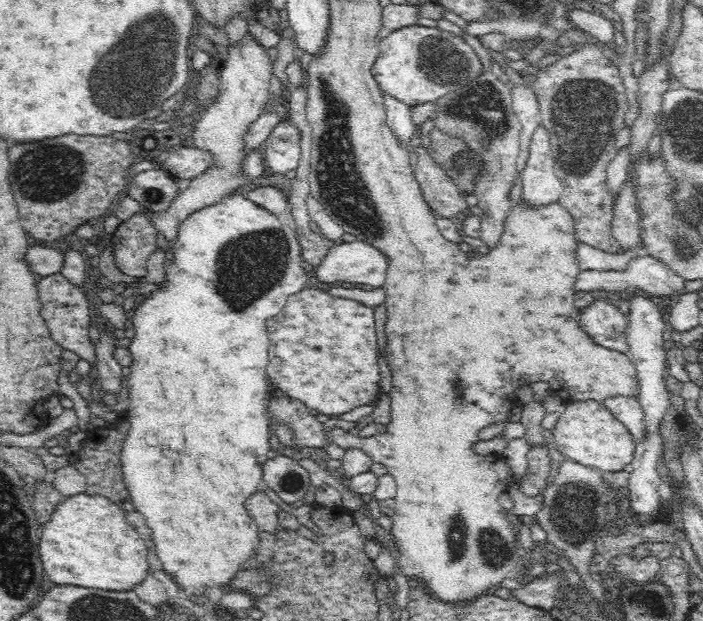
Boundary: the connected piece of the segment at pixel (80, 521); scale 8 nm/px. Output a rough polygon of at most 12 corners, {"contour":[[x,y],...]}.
{"contour":[[62,498],[38,548],[56,585],[122,592],[149,573],[126,510]]}

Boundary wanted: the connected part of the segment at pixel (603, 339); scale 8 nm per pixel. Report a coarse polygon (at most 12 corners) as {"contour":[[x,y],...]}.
{"contour":[[607,299],[581,310],[595,344],[627,353],[628,317]]}

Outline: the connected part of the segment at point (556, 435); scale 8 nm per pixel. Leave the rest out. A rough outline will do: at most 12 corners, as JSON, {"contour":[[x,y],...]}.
{"contour":[[570,401],[552,432],[570,461],[623,471],[633,436],[602,403]]}

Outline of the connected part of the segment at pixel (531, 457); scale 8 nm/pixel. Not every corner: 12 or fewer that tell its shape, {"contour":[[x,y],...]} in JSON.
{"contour":[[528,440],[529,464],[518,487],[538,494],[550,474],[546,445]]}

